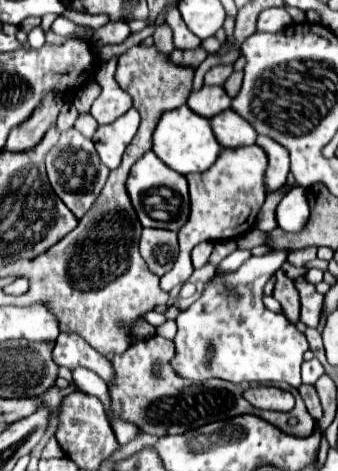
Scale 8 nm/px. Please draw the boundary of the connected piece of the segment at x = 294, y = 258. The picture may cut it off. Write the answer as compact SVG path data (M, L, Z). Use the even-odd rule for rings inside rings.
M310 246L310 248L304 248L304 250L296 250L296 252L290 252L288 254L288 262L292 266L306 266L308 262L312 262L316 258L316 248Z

